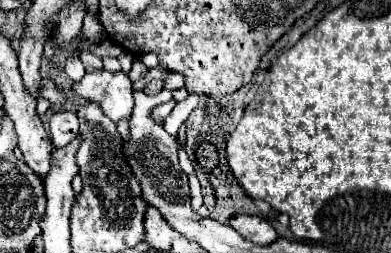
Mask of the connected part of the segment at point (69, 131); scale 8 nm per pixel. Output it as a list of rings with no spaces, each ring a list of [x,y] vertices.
[[[56,112],[50,120],[50,140],[54,148],[64,148],[78,136],[78,118],[74,112]]]

